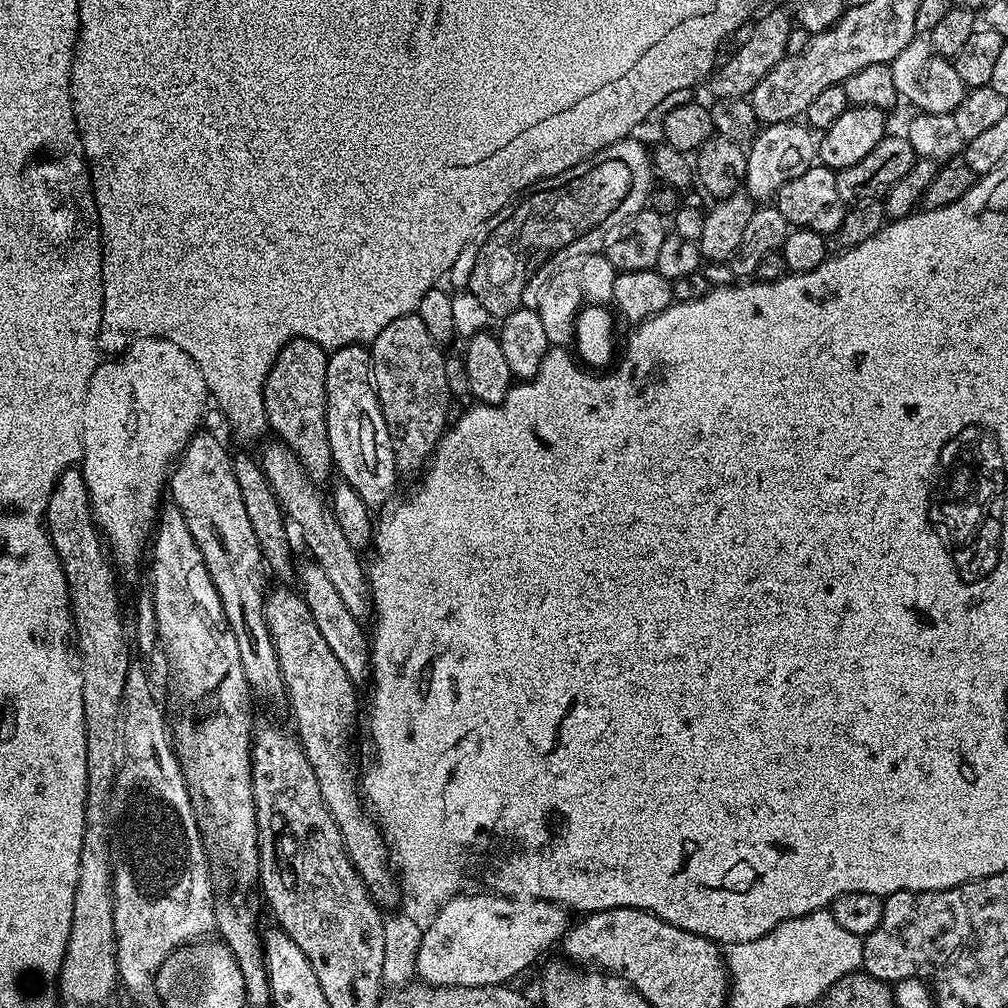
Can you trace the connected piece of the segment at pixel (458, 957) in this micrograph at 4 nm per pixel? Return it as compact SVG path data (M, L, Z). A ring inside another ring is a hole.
M488 890L463 892L453 896L435 912L436 916L424 928L417 956L416 972L425 982L436 985L478 986L505 984L524 971L550 946L563 939L570 926L569 911L563 905L539 898L501 896Z

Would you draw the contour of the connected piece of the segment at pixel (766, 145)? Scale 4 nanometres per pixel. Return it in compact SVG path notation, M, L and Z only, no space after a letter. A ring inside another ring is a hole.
M803 123L770 124L757 131L747 149L747 158L743 181L746 191L753 200L768 202L775 197L778 189L786 186L786 182L790 182L790 178L798 178L798 174L806 174L806 170L810 170L817 163L818 140L813 129Z

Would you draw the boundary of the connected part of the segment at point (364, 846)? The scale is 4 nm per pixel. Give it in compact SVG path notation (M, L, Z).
M276 586L264 598L264 617L272 635L271 648L277 652L278 666L284 679L286 701L296 719L295 735L302 750L314 766L318 790L332 817L340 825L348 857L364 879L368 894L380 906L392 904L398 892L398 880L390 859L390 848L381 827L366 818L356 768L352 765L352 731L356 728L356 692L348 671L334 658L314 614L306 606L303 595L291 592L291 587Z

